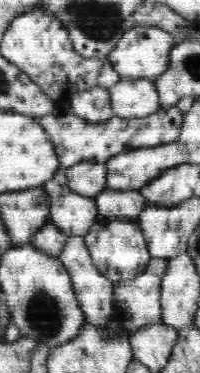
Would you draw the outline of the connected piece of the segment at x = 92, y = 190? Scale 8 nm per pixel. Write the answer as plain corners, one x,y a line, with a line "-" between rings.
81,161
65,170
69,189
76,194
93,198
107,188
106,163

